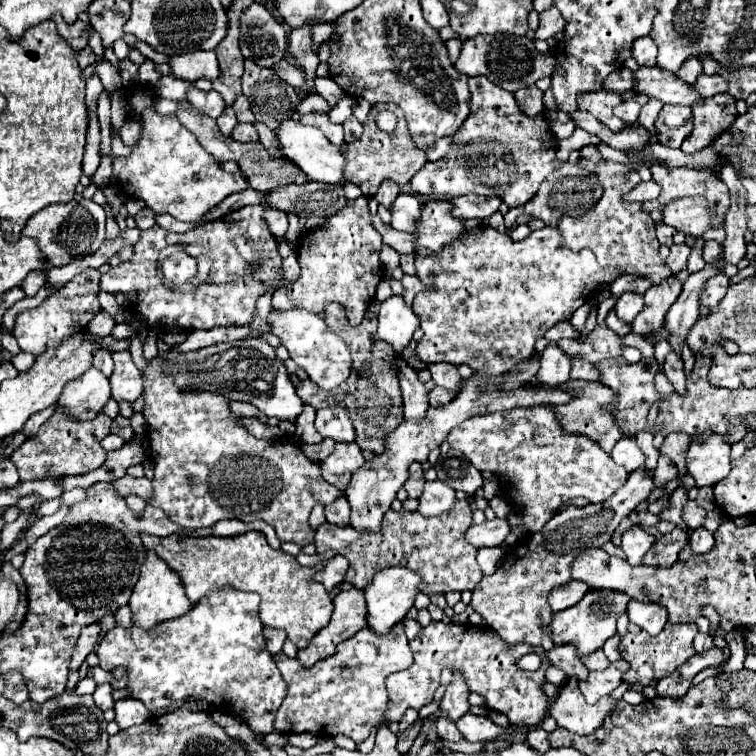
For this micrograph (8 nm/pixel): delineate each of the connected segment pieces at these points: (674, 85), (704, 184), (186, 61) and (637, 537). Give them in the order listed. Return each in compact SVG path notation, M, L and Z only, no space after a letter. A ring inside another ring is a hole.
M657 66L639 68L633 74L633 88L639 94L661 100L663 104L693 106L699 100L699 94L695 94L691 86L685 86L685 82L681 82L673 72L661 70Z
M653 166L653 180L663 188L659 194L659 204L665 206L675 198L703 196L711 206L711 228L721 228L725 214L729 210L727 186L709 170L691 168L663 168ZM719 206L719 208L715 208Z
M191 52L181 56L169 56L171 76L187 82L195 82L199 78L215 80L219 76L219 62L215 52Z
M631 526L623 534L623 552L627 554L627 560L631 566L639 566L645 552L655 544L655 536L643 532L639 526Z

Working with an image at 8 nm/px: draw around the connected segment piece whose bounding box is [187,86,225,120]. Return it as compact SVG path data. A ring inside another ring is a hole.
M195 86L187 90L187 100L197 106L201 112L205 112L207 116L211 118L219 118L221 112L225 110L225 102L221 102L221 94L217 94L215 90L211 92L203 92L203 90L197 90Z

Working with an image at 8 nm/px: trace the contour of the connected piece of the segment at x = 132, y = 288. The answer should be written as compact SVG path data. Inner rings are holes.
M245 206L241 210L235 210L215 222L207 222L199 228L193 228L185 234L173 234L163 230L161 226L153 226L149 230L141 232L139 242L133 246L133 256L127 262L121 262L115 268L109 268L101 276L101 290L113 294L123 292L129 298L129 310L141 318L145 318L149 328L163 330L169 326L183 326L185 330L211 330L217 326L243 326L253 320L255 314L255 302L269 286L281 286L281 256L277 252L277 238L269 232L263 216L263 206ZM169 244L197 244L205 248L205 256L213 260L211 272L203 284L199 284L193 292L177 292L175 288L169 288L163 282L161 266L159 266L159 254Z

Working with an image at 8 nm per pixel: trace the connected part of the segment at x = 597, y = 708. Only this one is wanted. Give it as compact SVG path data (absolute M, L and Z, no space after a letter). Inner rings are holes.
M569 678L565 686L559 690L555 702L549 706L549 716L555 718L557 726L579 736L587 736L601 726L601 722L613 710L613 706L615 700L611 696L605 696L597 704L589 706L583 700L577 678Z

